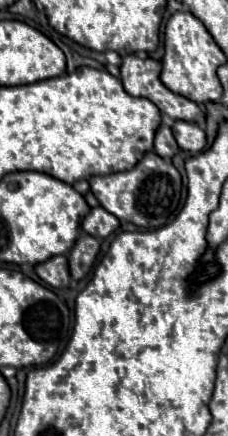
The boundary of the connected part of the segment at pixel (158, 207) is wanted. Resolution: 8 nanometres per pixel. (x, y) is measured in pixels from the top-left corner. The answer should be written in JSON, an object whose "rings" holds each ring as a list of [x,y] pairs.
{"rings":[[[153,151],[145,153],[145,157],[131,171],[97,175],[89,179],[89,185],[101,207],[105,207],[117,219],[125,219],[129,223],[135,223],[137,227],[159,229],[171,223],[179,213],[181,175],[169,159],[163,159]]]}

